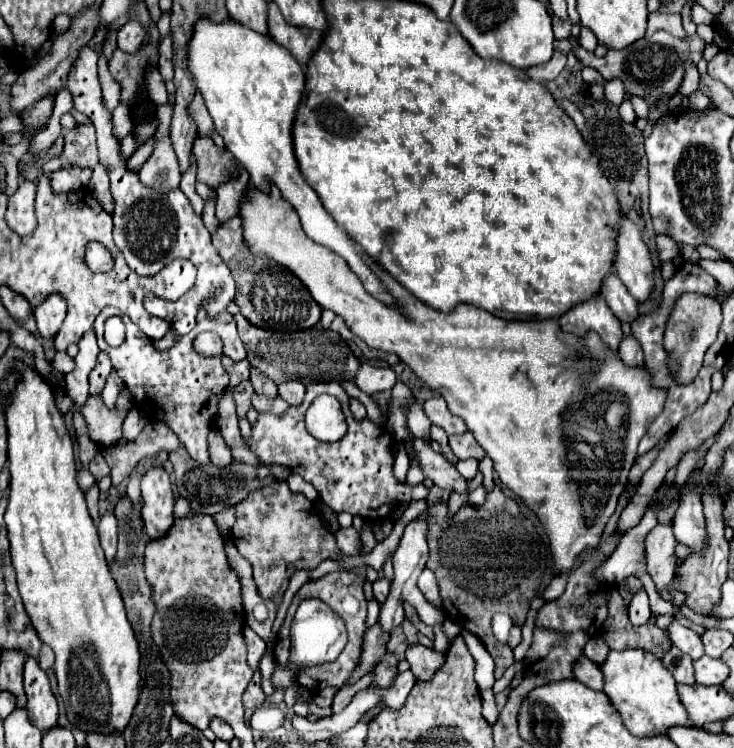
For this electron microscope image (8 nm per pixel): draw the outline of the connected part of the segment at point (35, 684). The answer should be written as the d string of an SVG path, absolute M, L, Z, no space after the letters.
M28 658L24 664L24 690L26 690L26 710L30 720L46 732L48 728L56 726L58 720L58 702L52 694L48 674L40 668L36 658Z

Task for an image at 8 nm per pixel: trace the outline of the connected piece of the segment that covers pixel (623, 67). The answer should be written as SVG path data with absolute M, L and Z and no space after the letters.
M658 30L654 36L636 40L634 44L630 44L624 50L608 50L608 54L604 58L596 58L592 52L584 50L582 46L578 46L574 50L574 56L580 60L580 64L594 66L604 78L622 80L622 84L630 96L644 98L648 102L648 106L656 106L656 104L662 104L666 100L666 96L672 96L678 92L678 88L684 80L684 74L686 74L686 70L684 70L686 62L698 64L698 60L702 58L704 46L706 46L704 40L698 36L674 38L672 34Z

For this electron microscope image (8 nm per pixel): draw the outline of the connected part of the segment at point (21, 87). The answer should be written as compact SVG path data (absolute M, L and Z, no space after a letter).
M88 6L88 8L84 8L84 12L80 12L80 14L76 14L72 18L70 28L66 32L62 32L60 36L54 38L50 52L44 54L44 58L40 58L36 62L36 66L30 66L30 68L26 68L20 74L20 78L12 84L12 108L16 112L32 108L38 100L42 100L46 96L56 96L64 88L64 80L68 76L68 68L72 66L72 60L76 60L80 48L84 44L88 44L90 38L94 36L98 20L100 20L100 6L92 6L92 8Z

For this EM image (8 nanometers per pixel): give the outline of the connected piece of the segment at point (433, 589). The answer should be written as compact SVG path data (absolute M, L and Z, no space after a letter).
M424 568L424 572L420 574L420 578L418 578L418 588L420 588L420 592L424 594L424 598L426 598L430 604L434 604L434 606L440 608L440 594L438 594L438 586L436 586L434 572L432 572L430 568Z

